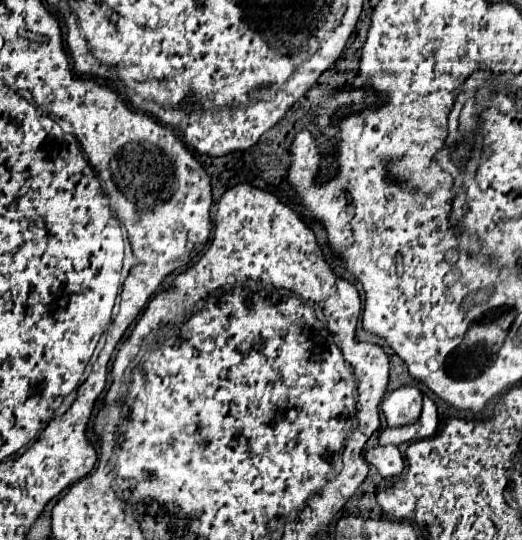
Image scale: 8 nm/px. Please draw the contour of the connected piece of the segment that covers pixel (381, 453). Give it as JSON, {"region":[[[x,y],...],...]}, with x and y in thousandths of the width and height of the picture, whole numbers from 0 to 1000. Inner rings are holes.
{"region":[[[718,826],[699,837],[699,852],[715,859],[730,881],[761,881],[772,874],[772,844],[761,826]]]}

